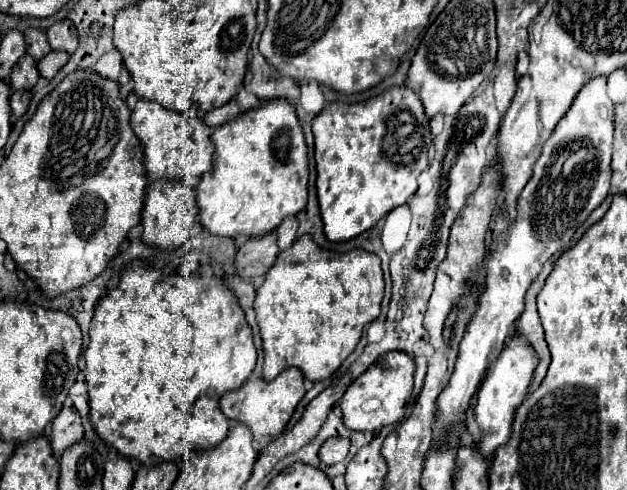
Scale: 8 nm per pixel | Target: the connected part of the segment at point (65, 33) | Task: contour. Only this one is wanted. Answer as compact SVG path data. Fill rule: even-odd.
M69 19L53 23L47 29L47 37L49 37L51 49L61 49L67 53L73 53L77 49L77 31Z

